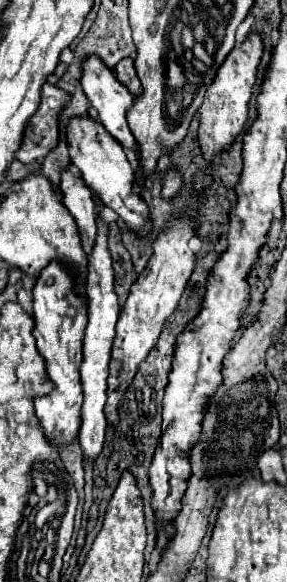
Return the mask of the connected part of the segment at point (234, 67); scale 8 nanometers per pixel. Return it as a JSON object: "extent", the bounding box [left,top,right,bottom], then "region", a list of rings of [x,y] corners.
{"extent":[199,34,263,162],"region":[[[247,34],[245,42],[227,56],[227,60],[217,70],[217,76],[213,84],[207,88],[205,100],[201,104],[201,124],[199,124],[199,144],[203,158],[207,162],[213,162],[217,156],[221,156],[237,138],[237,134],[245,128],[249,118],[249,100],[255,86],[257,66],[263,54],[263,42],[259,34]]]}

